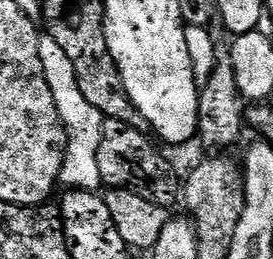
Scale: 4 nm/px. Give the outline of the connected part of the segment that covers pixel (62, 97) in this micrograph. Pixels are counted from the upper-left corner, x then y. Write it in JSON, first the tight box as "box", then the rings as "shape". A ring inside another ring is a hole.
{"box":[40,36,103,191],"shape":[[[49,36],[40,37],[40,64],[44,64],[48,88],[52,88],[60,120],[66,129],[66,159],[62,165],[61,185],[66,185],[70,190],[97,191],[102,186],[100,168],[96,164],[96,152],[100,152],[103,116],[96,112],[96,108],[92,108],[92,104],[88,104],[88,100],[84,100],[84,92],[80,92],[78,77],[72,68],[72,60],[68,60],[64,48],[60,48],[60,44],[56,44],[56,40]]]}

